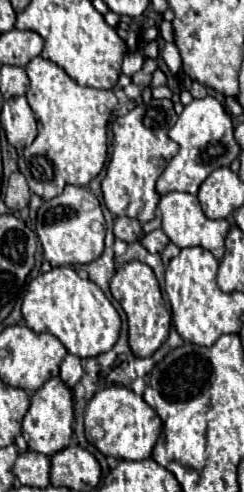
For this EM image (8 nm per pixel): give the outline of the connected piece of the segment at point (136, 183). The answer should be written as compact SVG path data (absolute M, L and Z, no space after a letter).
M155 100L137 104L125 116L113 120L113 152L107 166L107 174L101 182L105 206L113 216L135 218L141 224L155 218L159 204L159 194L155 192L155 182L163 174L169 160L177 154L177 144L169 140L167 132L177 122L171 100Z

